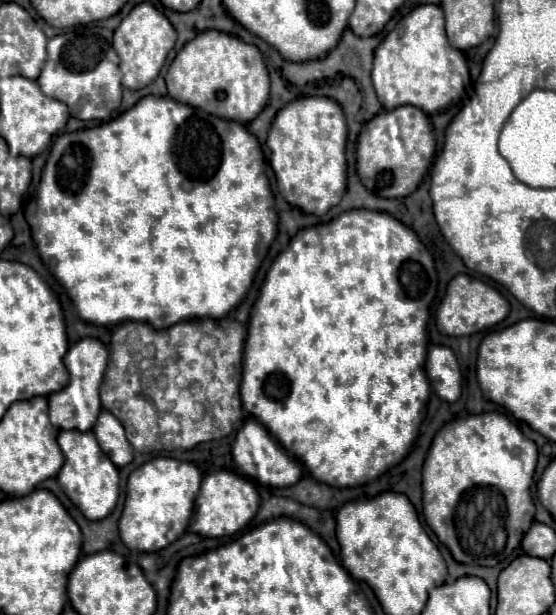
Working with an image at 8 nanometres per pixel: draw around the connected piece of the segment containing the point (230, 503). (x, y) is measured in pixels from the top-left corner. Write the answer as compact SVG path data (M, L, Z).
M228 470L208 474L202 480L202 488L196 498L196 514L194 514L190 532L200 534L204 538L232 536L240 532L254 518L258 506L260 506L260 496L250 480L236 476L234 472L228 472Z

